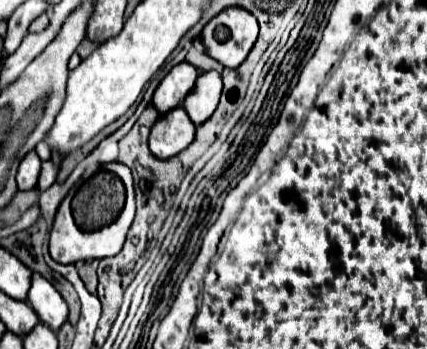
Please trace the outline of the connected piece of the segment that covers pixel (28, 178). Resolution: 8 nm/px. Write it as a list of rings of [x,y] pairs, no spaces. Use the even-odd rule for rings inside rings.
[[[31,150],[29,154],[25,154],[25,158],[19,164],[17,170],[17,186],[21,190],[31,190],[37,186],[37,178],[39,178],[39,170],[41,170],[41,160],[37,156],[35,150]]]

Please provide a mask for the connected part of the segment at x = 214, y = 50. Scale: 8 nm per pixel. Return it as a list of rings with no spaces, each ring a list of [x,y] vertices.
[[[229,6],[213,16],[203,32],[201,40],[207,54],[227,68],[237,68],[247,58],[259,34],[255,16],[239,6]]]

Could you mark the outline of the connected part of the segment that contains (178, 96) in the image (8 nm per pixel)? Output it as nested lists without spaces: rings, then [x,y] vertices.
[[[181,62],[173,66],[153,94],[153,106],[159,110],[159,114],[165,114],[175,106],[181,106],[189,90],[195,86],[197,76],[199,76],[197,68],[189,62]]]

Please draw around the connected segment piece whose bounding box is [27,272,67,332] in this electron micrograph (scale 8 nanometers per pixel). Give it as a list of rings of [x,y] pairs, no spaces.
[[[33,272],[31,288],[27,294],[27,302],[37,312],[41,322],[45,322],[51,330],[59,330],[67,318],[67,304],[55,286],[43,278],[39,272]]]

